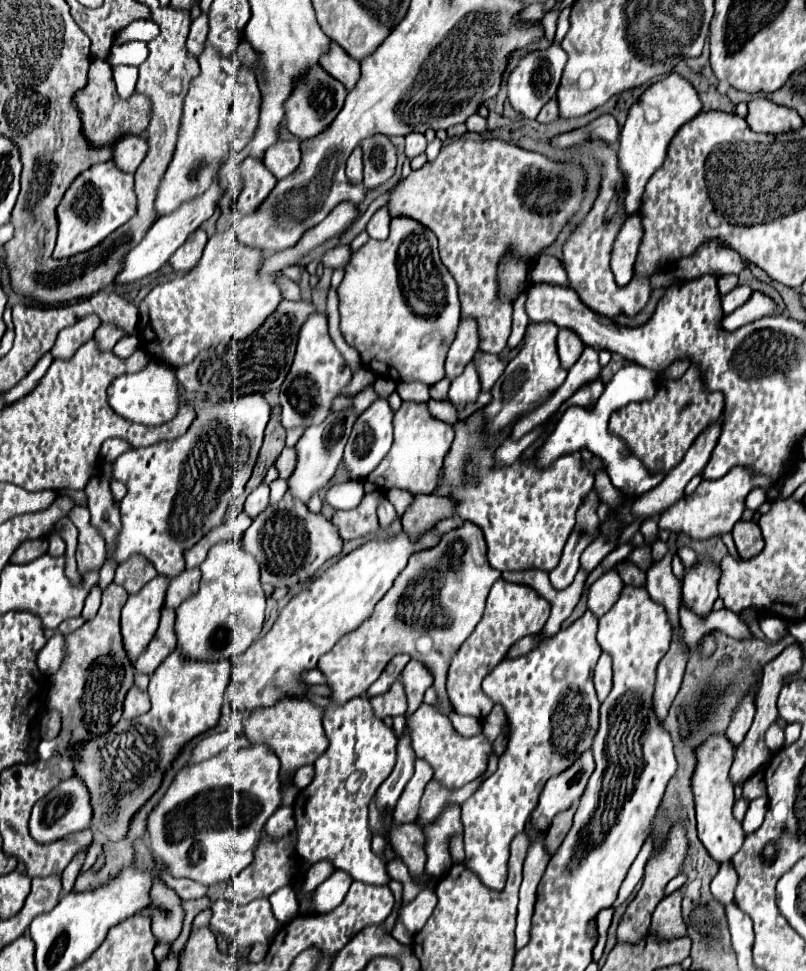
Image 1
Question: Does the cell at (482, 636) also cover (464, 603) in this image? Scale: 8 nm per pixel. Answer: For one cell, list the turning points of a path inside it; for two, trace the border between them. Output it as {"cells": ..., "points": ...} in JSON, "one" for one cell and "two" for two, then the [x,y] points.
{"cells":"two","points":[[455,711],[449,699],[446,686],[451,661],[460,649],[460,646],[472,634],[478,622],[482,619],[491,587],[501,577]]}

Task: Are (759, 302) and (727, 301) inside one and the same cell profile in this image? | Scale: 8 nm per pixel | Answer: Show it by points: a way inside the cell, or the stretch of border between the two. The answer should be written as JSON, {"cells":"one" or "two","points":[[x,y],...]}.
{"cells":"two","points":[[725,315],[732,313],[733,309],[739,308],[742,304],[744,304],[744,302],[748,300],[749,295],[752,295],[753,291]]}

